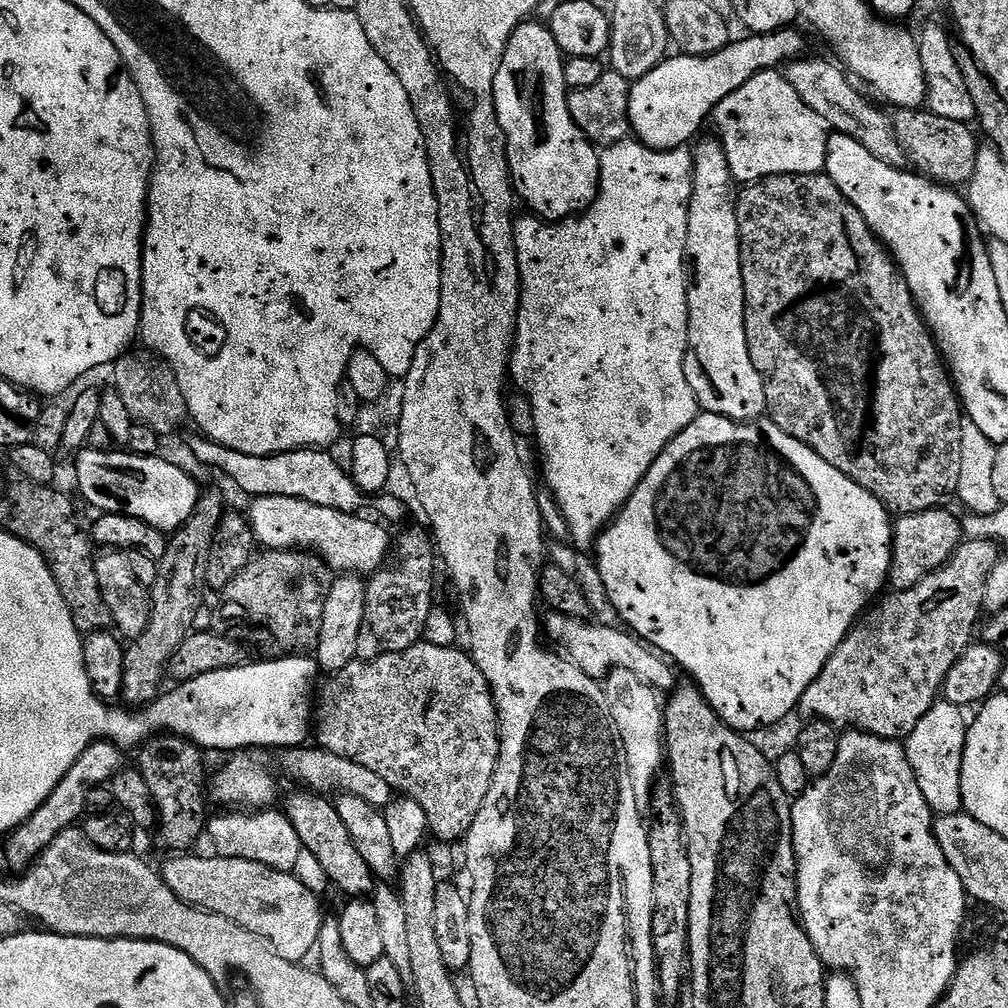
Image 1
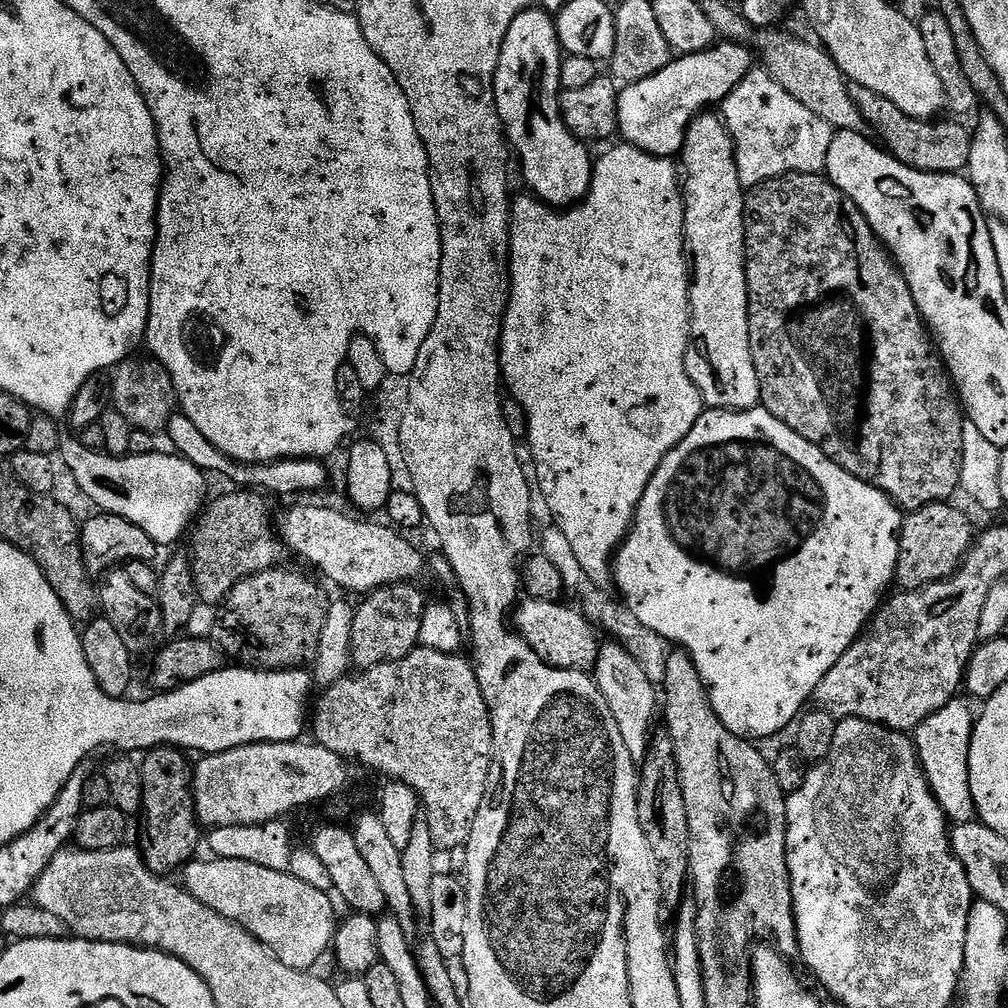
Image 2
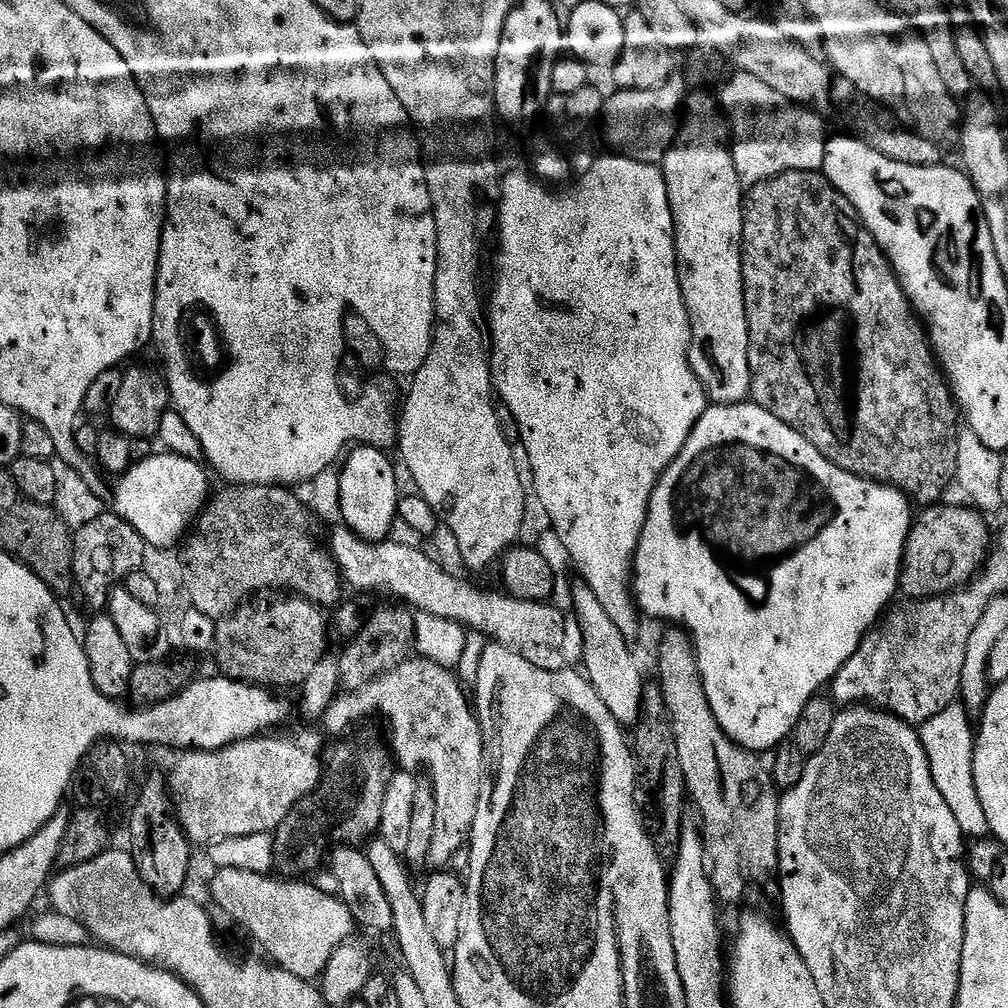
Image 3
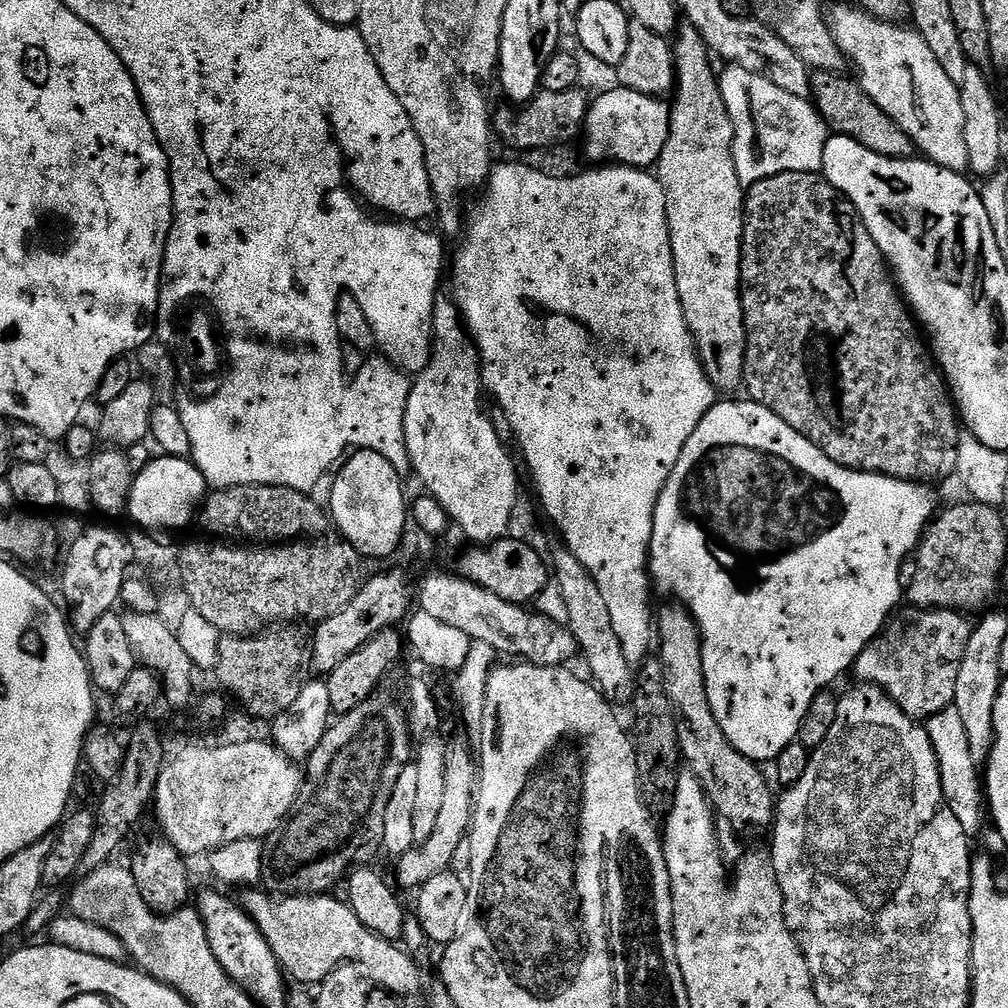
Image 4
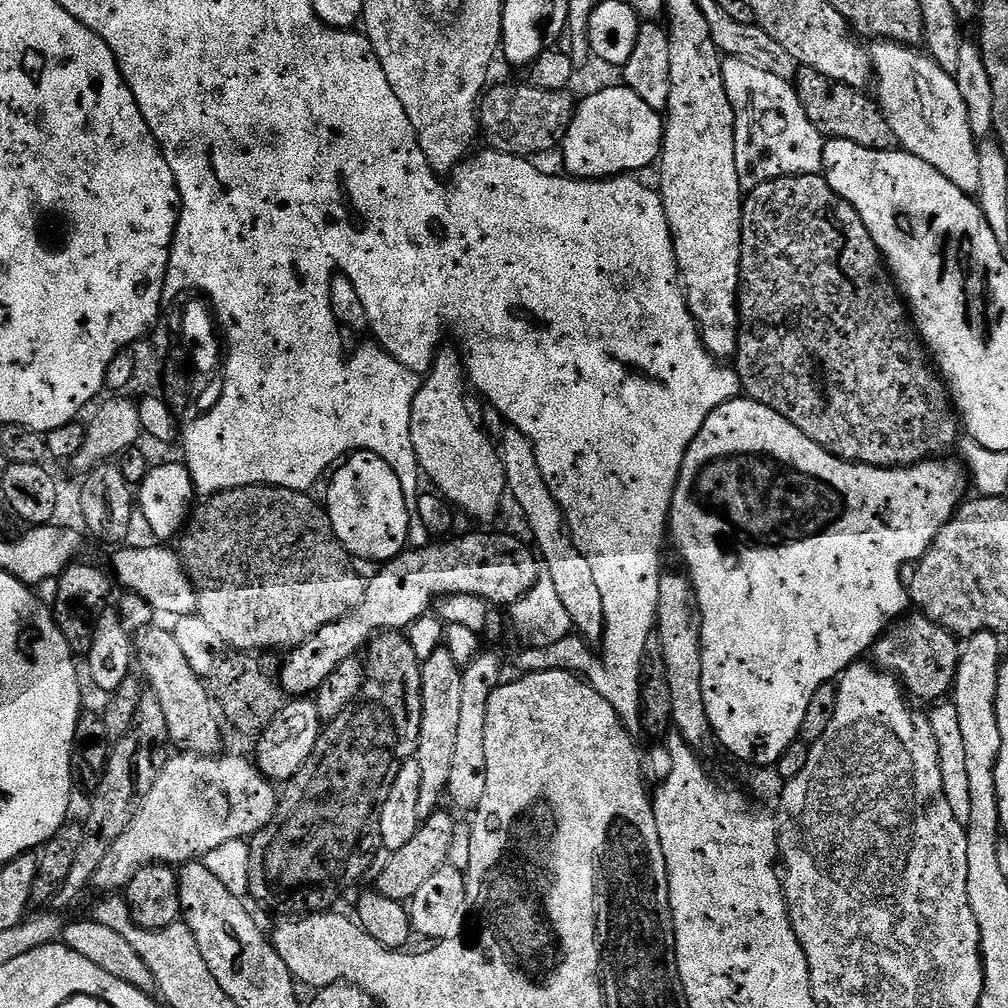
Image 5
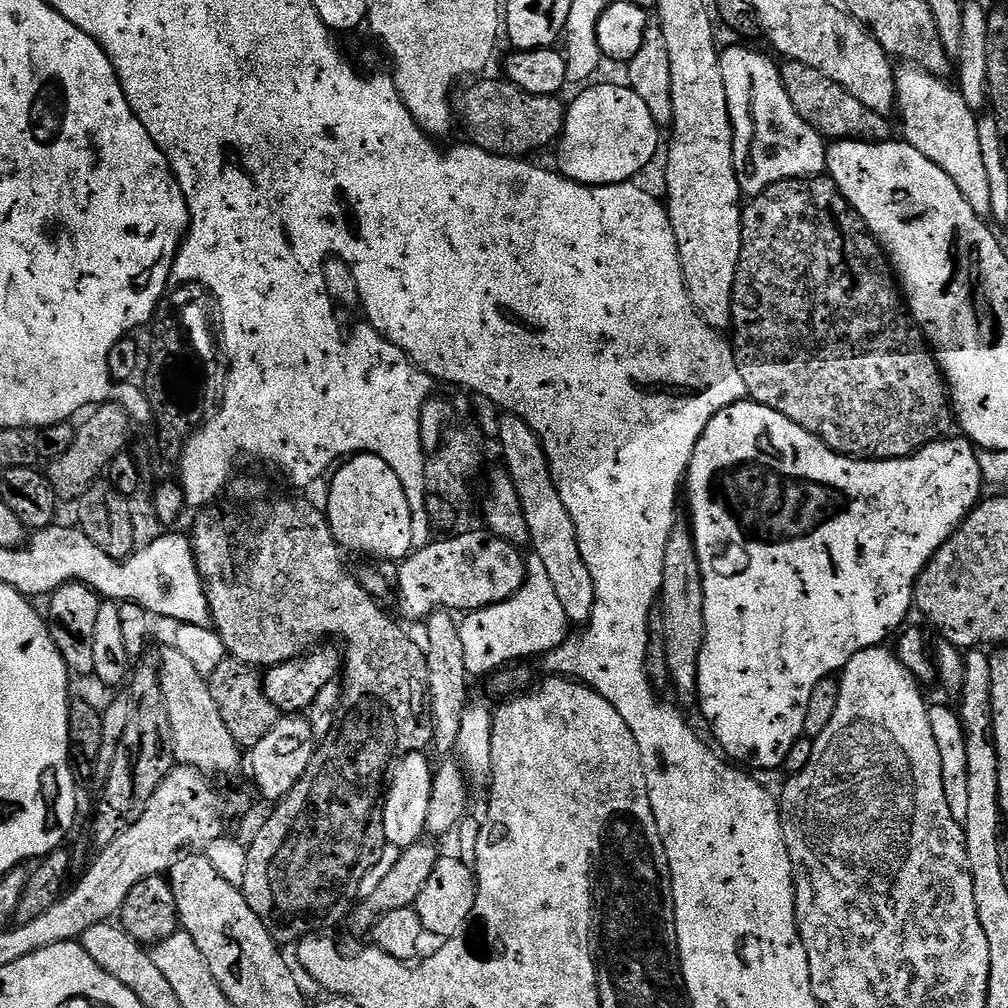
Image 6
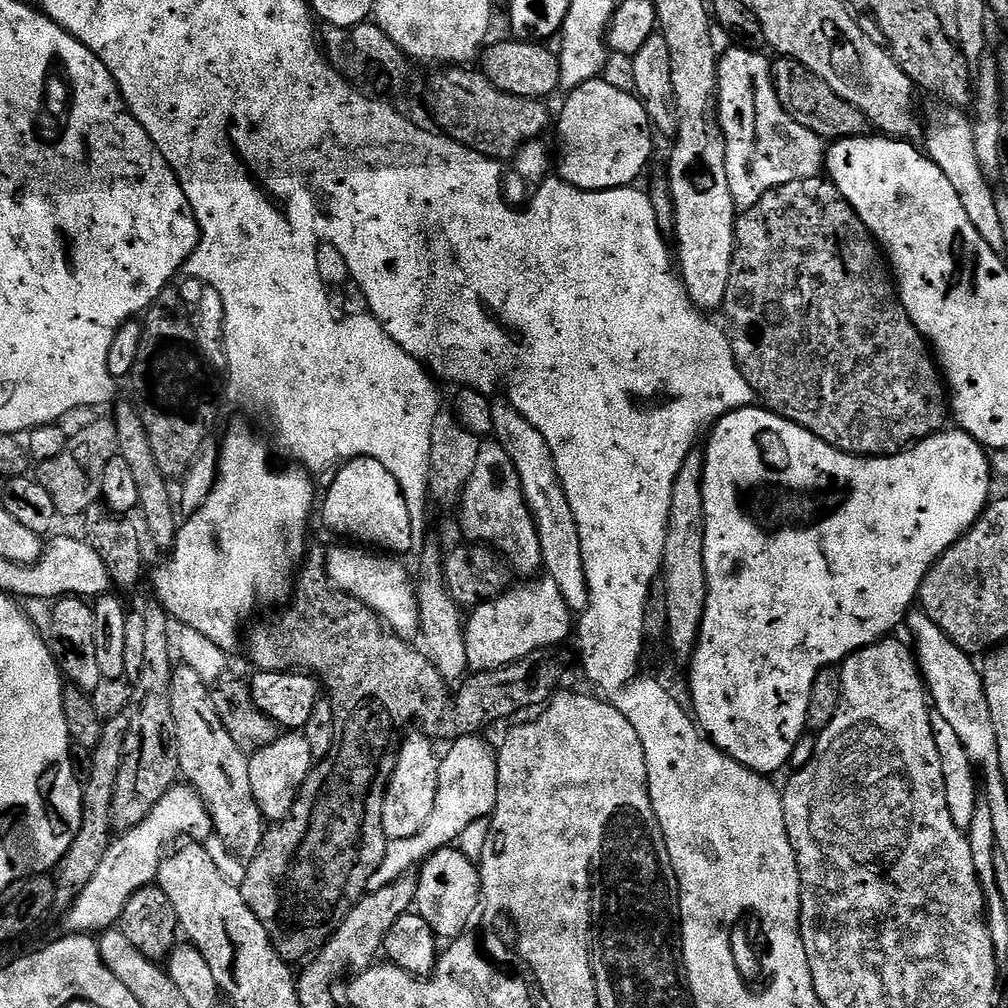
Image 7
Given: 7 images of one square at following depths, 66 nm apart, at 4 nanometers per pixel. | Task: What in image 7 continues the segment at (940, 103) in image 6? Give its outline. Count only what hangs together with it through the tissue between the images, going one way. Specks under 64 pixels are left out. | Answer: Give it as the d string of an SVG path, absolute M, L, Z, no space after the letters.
M951 106L935 107L929 110L928 116L926 112L926 131L922 136L926 155L940 167L946 178L950 178L950 186L954 186L958 198L962 198L962 207L965 208L966 214L970 214L974 230L978 230L978 234L986 238L986 242L994 251L1003 253L1006 229L1002 226L1002 218L998 218L997 193L992 192L992 184L988 181L991 180L989 173L985 172L978 162L978 154L974 150L974 130L969 113Z

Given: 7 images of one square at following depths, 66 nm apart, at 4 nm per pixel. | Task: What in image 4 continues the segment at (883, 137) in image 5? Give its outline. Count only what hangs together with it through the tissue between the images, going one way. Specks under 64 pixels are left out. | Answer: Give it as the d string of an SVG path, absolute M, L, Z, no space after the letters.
M820 70L812 78L810 99L829 129L833 133L857 140L862 146L874 150L874 154L882 154L891 160L913 159L917 155L917 150L906 130L902 130L902 126L898 126L898 122L894 122L894 118L890 118L890 114L886 114L882 106L873 102L865 94L862 85L851 75L840 75L844 74L836 70Z

